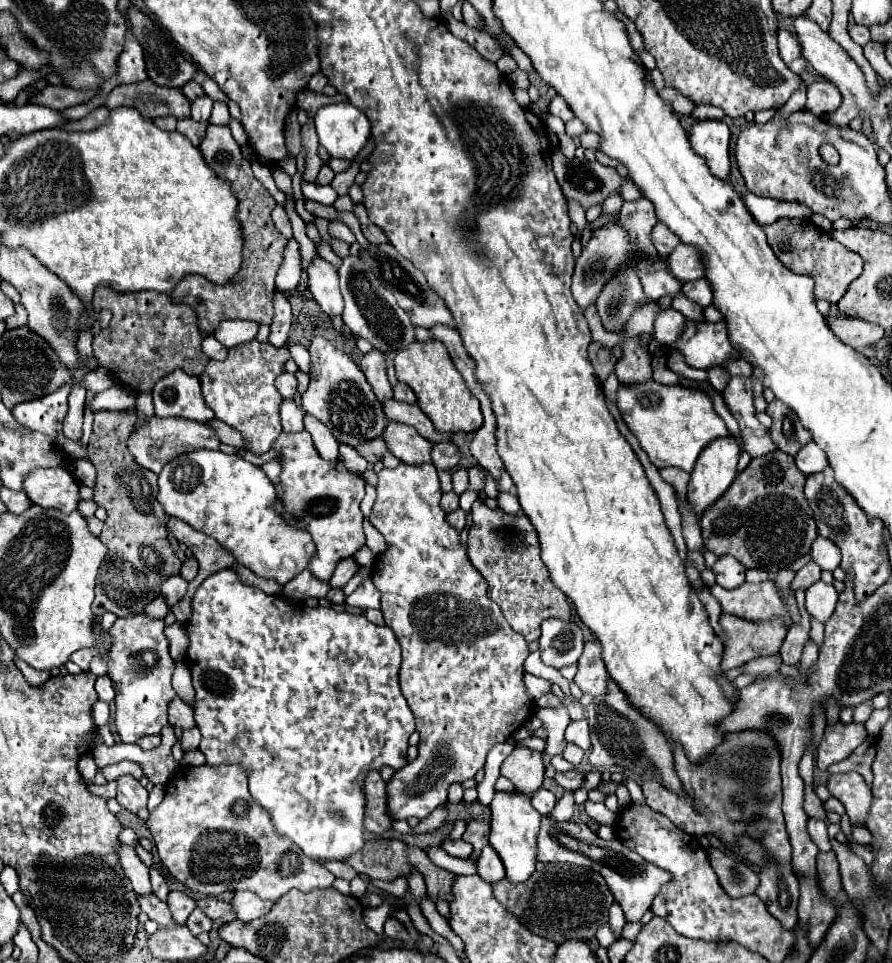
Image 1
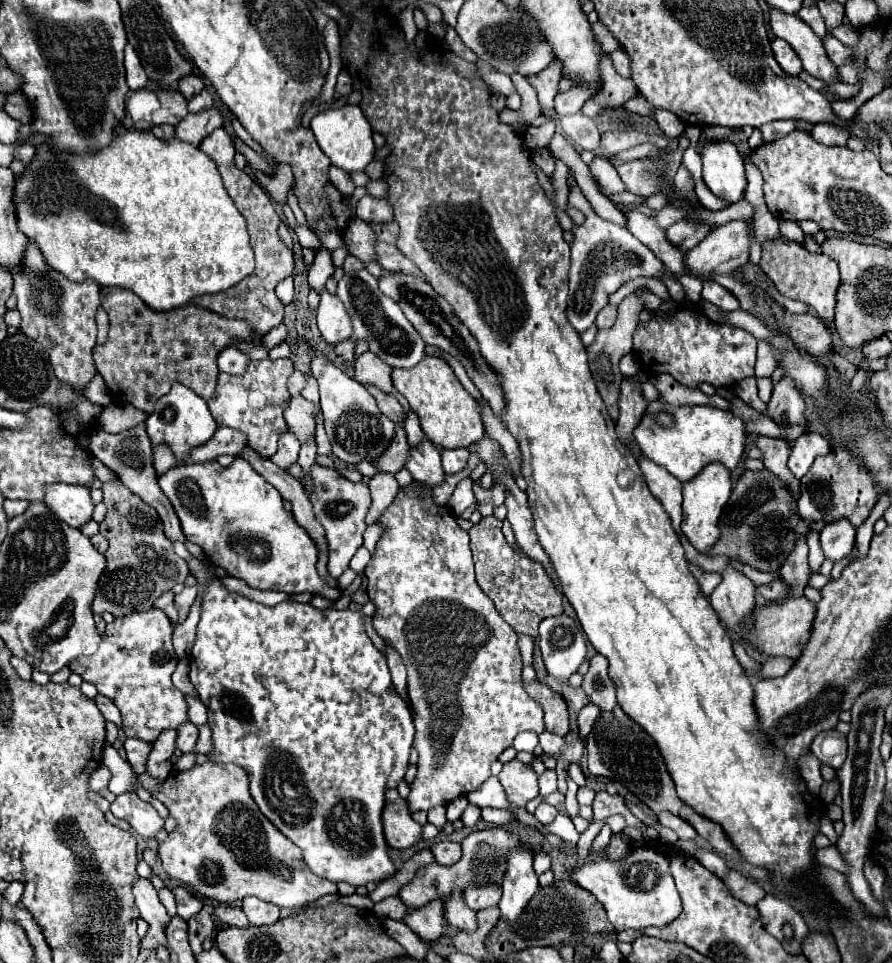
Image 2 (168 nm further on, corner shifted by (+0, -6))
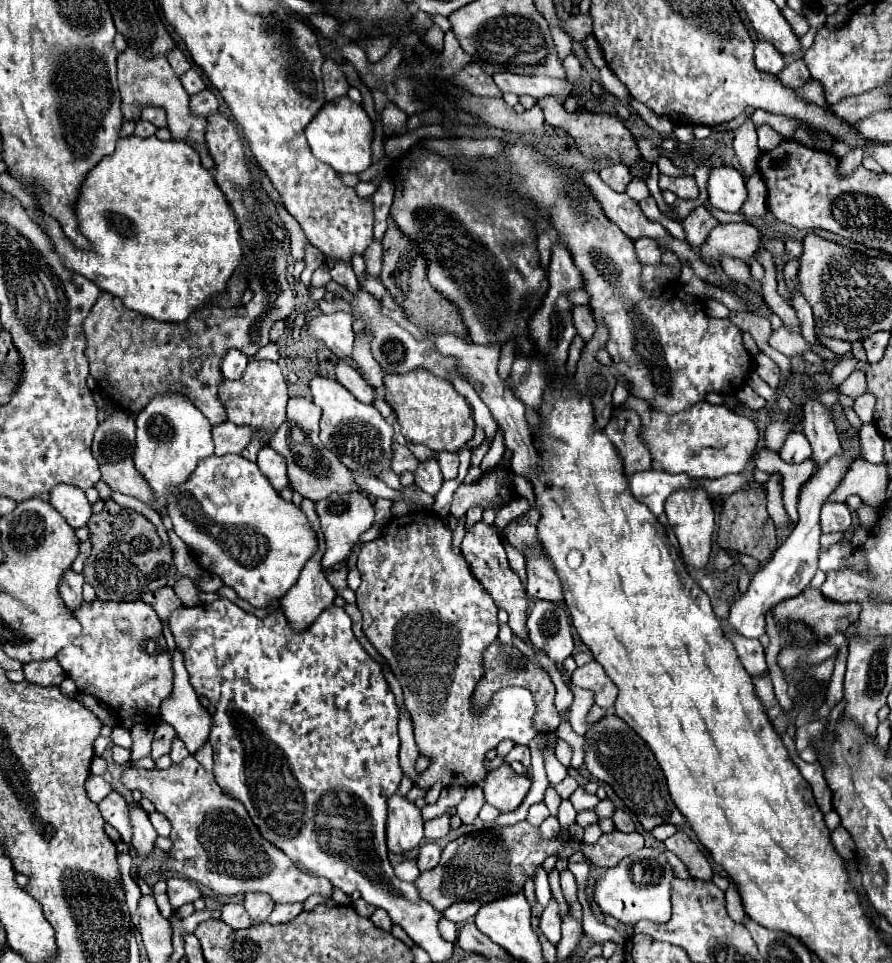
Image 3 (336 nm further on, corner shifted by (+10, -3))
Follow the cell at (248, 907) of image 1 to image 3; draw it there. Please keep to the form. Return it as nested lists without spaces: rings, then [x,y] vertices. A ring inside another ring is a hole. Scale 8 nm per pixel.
[[[247,893],[243,905],[245,905],[245,909],[247,909],[253,923],[263,923],[275,907],[273,899],[265,893]]]

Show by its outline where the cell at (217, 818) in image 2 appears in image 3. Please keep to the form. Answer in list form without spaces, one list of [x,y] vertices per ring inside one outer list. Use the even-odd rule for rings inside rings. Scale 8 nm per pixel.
[[[189,755],[183,763],[171,765],[169,769],[141,769],[135,765],[129,765],[123,769],[121,783],[127,789],[137,789],[147,797],[157,811],[161,811],[171,821],[171,841],[173,847],[167,851],[165,865],[171,871],[181,873],[183,877],[201,883],[209,889],[213,889],[217,895],[245,895],[245,893],[269,893],[275,903],[303,903],[309,895],[321,893],[331,895],[333,885],[323,877],[313,877],[303,873],[295,867],[295,863],[273,843],[269,843],[265,837],[261,837],[259,829],[255,829],[255,823],[251,821],[247,809],[241,805],[241,801],[227,795],[215,781],[213,771],[205,771],[201,763],[193,755]]]

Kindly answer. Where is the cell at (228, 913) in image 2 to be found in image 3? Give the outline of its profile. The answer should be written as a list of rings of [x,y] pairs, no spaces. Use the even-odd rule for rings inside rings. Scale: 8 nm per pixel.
[[[235,903],[221,907],[221,921],[225,921],[233,929],[251,927],[251,919],[247,917],[247,911],[243,909],[243,905],[235,905]]]

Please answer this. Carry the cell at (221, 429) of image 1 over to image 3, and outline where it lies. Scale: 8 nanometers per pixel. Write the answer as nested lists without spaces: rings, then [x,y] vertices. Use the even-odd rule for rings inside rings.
[[[317,549],[317,553],[305,563],[299,581],[281,599],[285,615],[289,617],[291,625],[299,631],[311,625],[323,609],[333,605],[335,599],[335,589],[325,579],[321,557],[323,553],[321,549]]]

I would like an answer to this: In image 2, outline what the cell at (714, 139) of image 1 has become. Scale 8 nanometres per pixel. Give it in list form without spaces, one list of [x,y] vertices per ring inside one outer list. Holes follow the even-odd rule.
[[[709,142],[701,150],[703,180],[721,200],[735,204],[743,198],[747,176],[743,156],[731,142]]]

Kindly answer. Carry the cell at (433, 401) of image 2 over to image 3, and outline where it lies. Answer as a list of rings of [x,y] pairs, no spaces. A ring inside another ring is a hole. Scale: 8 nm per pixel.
[[[415,369],[403,375],[385,375],[385,401],[393,407],[399,423],[401,423],[401,433],[405,435],[405,439],[413,441],[413,443],[423,443],[433,451],[459,451],[461,445],[465,445],[471,437],[473,437],[473,429],[475,429],[475,421],[473,421],[473,411],[467,403],[467,399],[463,395],[459,395],[451,383],[447,383],[447,379],[433,375],[427,369]]]

